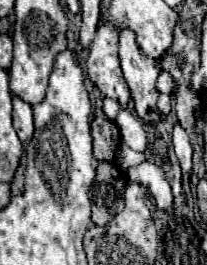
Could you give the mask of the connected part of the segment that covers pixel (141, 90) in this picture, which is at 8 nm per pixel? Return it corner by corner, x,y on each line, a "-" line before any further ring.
130,29
118,31
118,49
120,49
120,67
130,87
138,117
144,121
160,119
162,115
156,111
158,91
154,87
156,77
160,73
160,61
144,55
144,51
136,43
134,31

